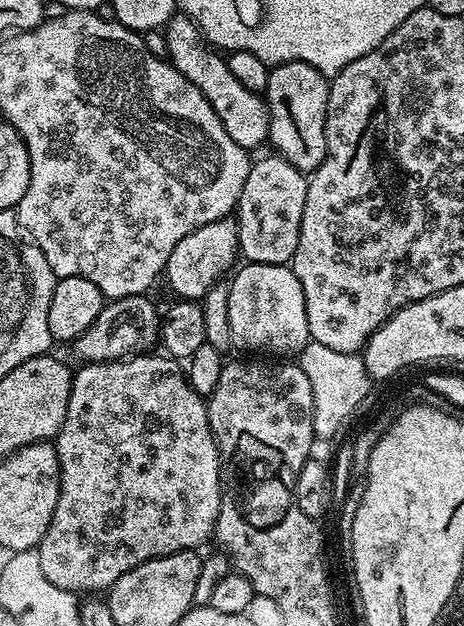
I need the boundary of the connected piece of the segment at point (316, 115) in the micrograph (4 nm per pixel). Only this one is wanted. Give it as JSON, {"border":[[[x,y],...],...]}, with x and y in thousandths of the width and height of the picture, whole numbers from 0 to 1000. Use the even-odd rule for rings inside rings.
{"border":[[[616,97],[591,105],[571,144],[575,182],[580,184],[580,232],[599,249],[612,251],[631,267],[657,278],[672,278],[700,254],[705,224],[705,166],[713,144],[707,125],[690,110],[679,110],[655,97]]]}

